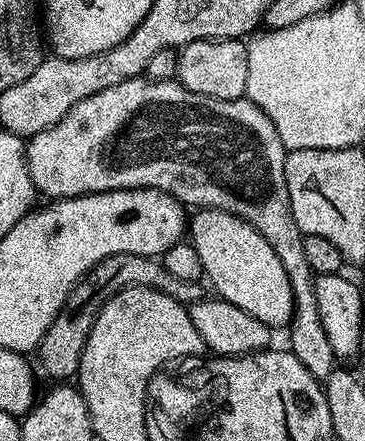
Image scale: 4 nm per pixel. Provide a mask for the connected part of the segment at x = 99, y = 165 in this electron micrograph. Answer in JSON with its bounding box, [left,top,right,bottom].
[26,76,338,380]

